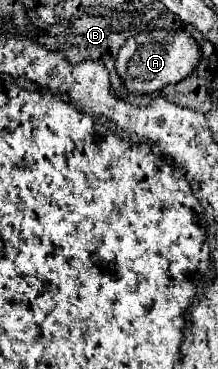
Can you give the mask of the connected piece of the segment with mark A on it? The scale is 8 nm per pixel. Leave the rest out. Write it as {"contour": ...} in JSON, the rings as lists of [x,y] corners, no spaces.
{"contour":[[[155,29],[129,37],[117,55],[117,73],[131,93],[153,93],[169,83],[179,83],[201,63],[199,43],[183,29]]]}

